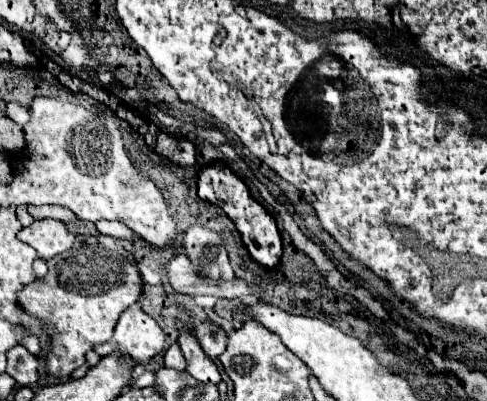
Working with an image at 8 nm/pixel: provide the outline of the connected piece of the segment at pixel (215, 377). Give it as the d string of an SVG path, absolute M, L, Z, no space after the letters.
M179 323L179 345L181 345L181 351L183 351L185 359L187 359L187 369L185 371L191 377L195 377L199 383L215 383L215 385L219 385L221 375L219 375L215 363L201 351L199 343L195 343L195 341L197 339L191 333L187 333L183 329L183 325Z

